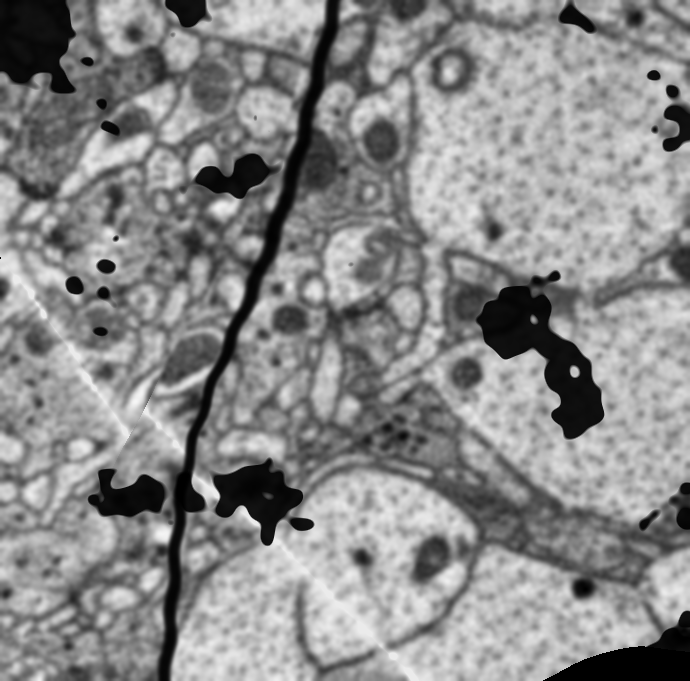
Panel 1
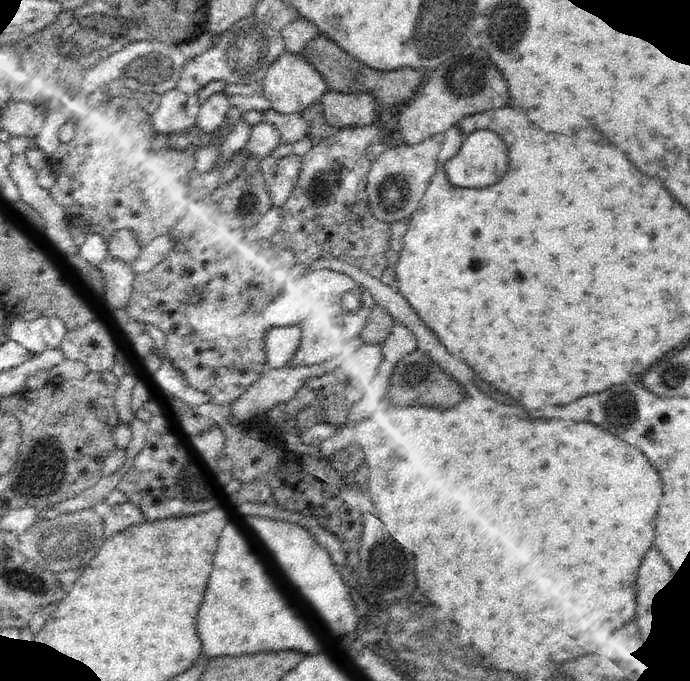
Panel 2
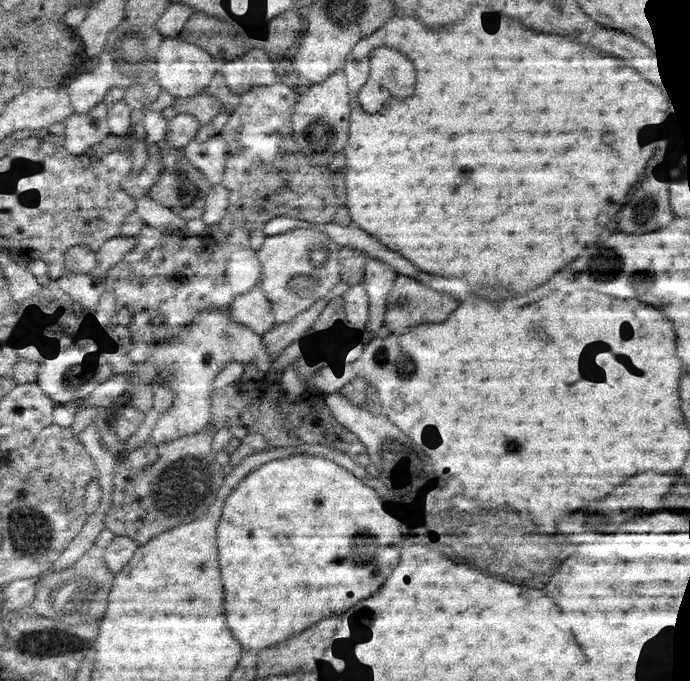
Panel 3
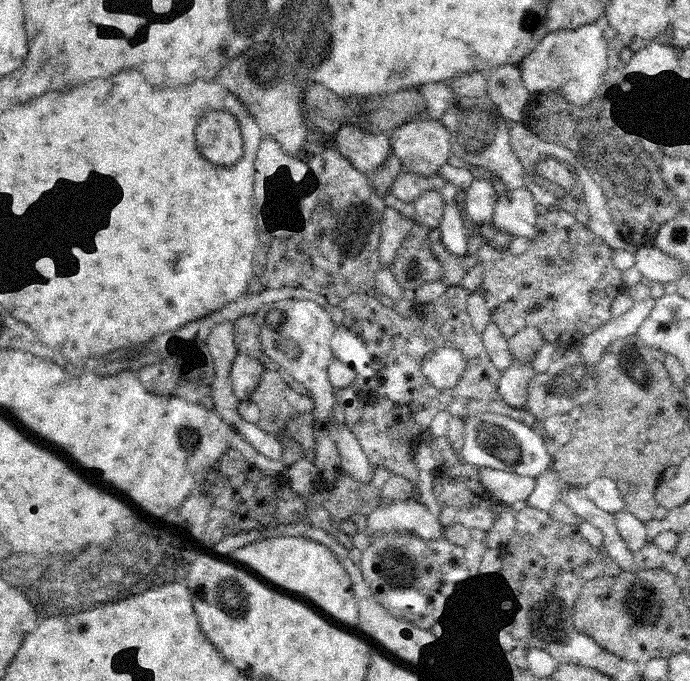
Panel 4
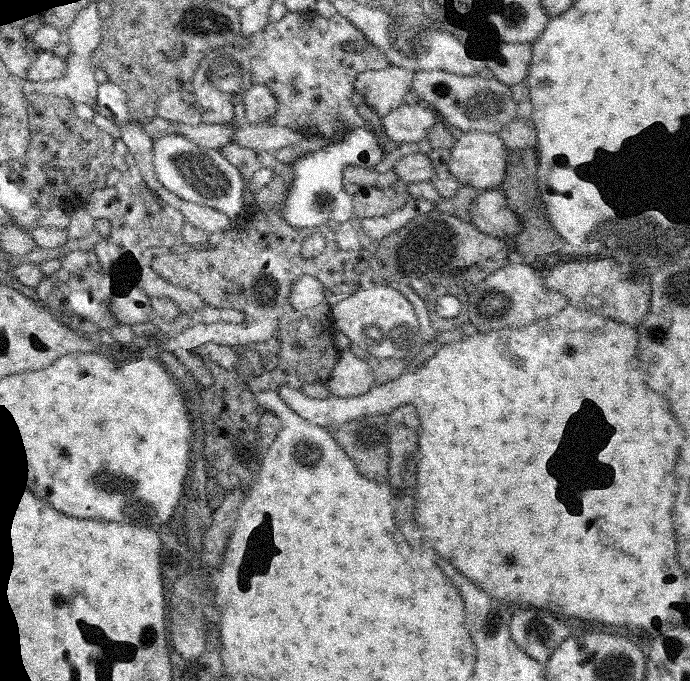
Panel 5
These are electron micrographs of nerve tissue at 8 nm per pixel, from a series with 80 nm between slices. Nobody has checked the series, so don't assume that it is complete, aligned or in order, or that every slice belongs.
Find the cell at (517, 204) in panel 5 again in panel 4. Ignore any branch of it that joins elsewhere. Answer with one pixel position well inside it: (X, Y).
(324, 112)

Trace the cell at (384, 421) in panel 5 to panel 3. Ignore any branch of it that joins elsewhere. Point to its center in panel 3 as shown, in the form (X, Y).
(409, 304)

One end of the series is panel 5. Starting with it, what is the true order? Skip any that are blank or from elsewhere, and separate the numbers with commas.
5, 1, 4, 2, 3

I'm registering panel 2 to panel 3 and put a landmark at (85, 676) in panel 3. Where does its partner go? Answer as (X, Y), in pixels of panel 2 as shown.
(40, 625)

